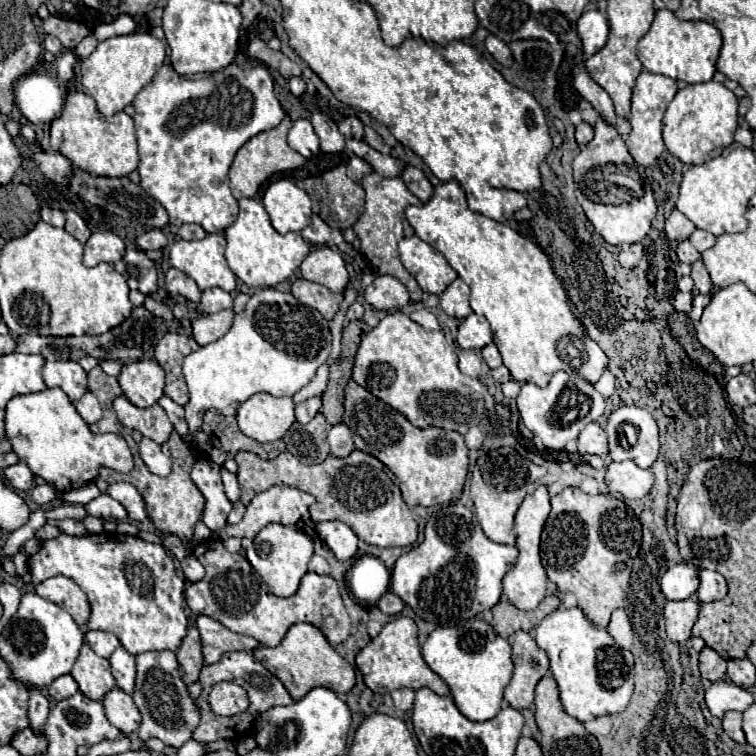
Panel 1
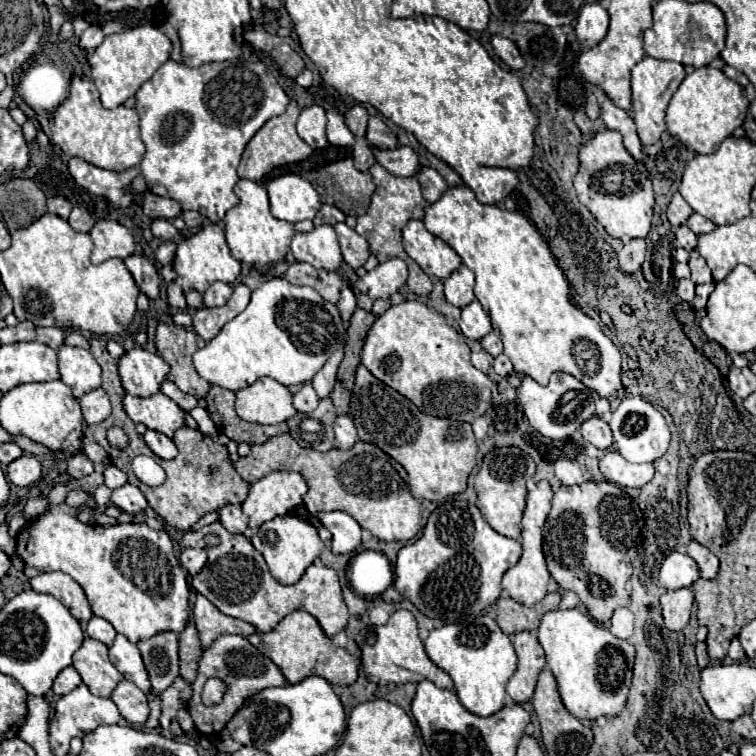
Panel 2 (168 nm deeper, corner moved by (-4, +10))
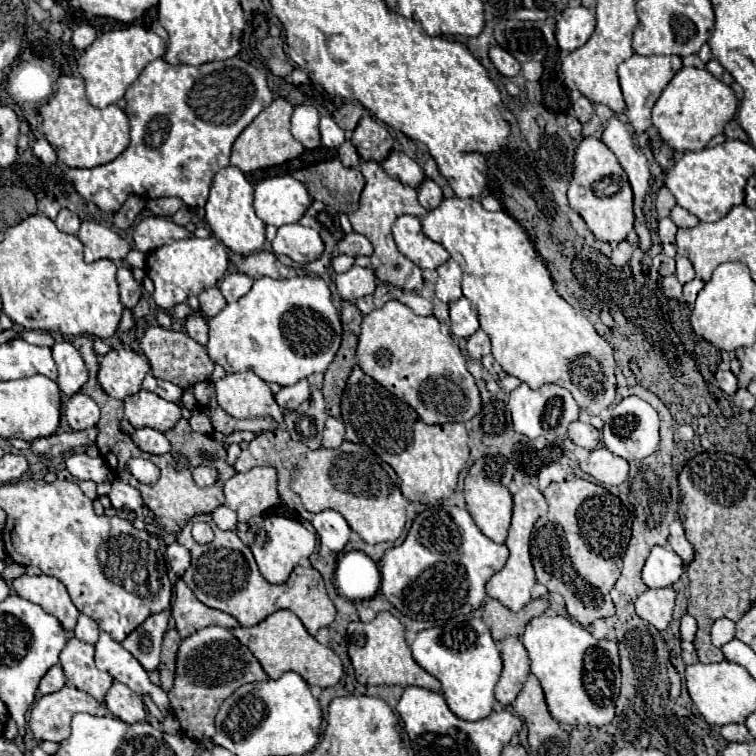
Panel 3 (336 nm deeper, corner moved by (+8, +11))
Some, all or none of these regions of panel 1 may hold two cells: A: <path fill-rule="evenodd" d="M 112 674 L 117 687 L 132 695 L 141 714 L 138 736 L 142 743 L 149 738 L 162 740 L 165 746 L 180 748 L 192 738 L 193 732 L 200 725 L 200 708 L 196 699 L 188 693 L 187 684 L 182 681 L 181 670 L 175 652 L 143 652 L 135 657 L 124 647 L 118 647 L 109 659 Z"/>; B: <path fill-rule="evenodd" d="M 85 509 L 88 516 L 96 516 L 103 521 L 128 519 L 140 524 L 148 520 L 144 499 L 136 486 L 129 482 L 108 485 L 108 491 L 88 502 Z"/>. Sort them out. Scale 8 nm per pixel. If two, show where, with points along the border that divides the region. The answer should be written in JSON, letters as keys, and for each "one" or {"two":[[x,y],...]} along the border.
{"A":{"two":[[135,657],[136,672],[131,693]]},"B":{"two":[[104,493],[108,493],[123,506],[128,518]]}}

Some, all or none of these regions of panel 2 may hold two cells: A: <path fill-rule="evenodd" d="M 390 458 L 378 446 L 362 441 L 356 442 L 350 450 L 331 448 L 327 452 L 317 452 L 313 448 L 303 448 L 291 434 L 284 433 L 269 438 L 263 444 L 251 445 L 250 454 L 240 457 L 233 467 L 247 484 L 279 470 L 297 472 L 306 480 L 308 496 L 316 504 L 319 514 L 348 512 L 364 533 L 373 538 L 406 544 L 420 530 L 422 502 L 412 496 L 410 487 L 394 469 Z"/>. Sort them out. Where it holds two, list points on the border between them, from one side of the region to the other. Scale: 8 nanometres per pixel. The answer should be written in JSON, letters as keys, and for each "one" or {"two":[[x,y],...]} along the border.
{"A":"one"}

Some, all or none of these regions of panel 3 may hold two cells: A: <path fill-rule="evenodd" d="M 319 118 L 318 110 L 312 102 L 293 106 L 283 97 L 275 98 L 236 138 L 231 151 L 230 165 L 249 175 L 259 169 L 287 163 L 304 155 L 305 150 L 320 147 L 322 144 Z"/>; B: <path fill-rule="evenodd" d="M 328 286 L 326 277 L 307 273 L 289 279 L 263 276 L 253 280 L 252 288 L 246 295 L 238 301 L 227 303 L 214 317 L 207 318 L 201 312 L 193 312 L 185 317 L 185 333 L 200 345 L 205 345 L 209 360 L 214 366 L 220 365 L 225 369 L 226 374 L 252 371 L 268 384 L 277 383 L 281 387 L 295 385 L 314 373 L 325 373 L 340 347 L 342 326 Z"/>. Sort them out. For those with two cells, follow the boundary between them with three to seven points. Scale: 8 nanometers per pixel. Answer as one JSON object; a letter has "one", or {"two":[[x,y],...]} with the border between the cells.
{"A":{"two":[[294,106],[290,116],[291,135],[305,149]]},"B":{"two":[[207,318],[208,330],[205,346]]}}

